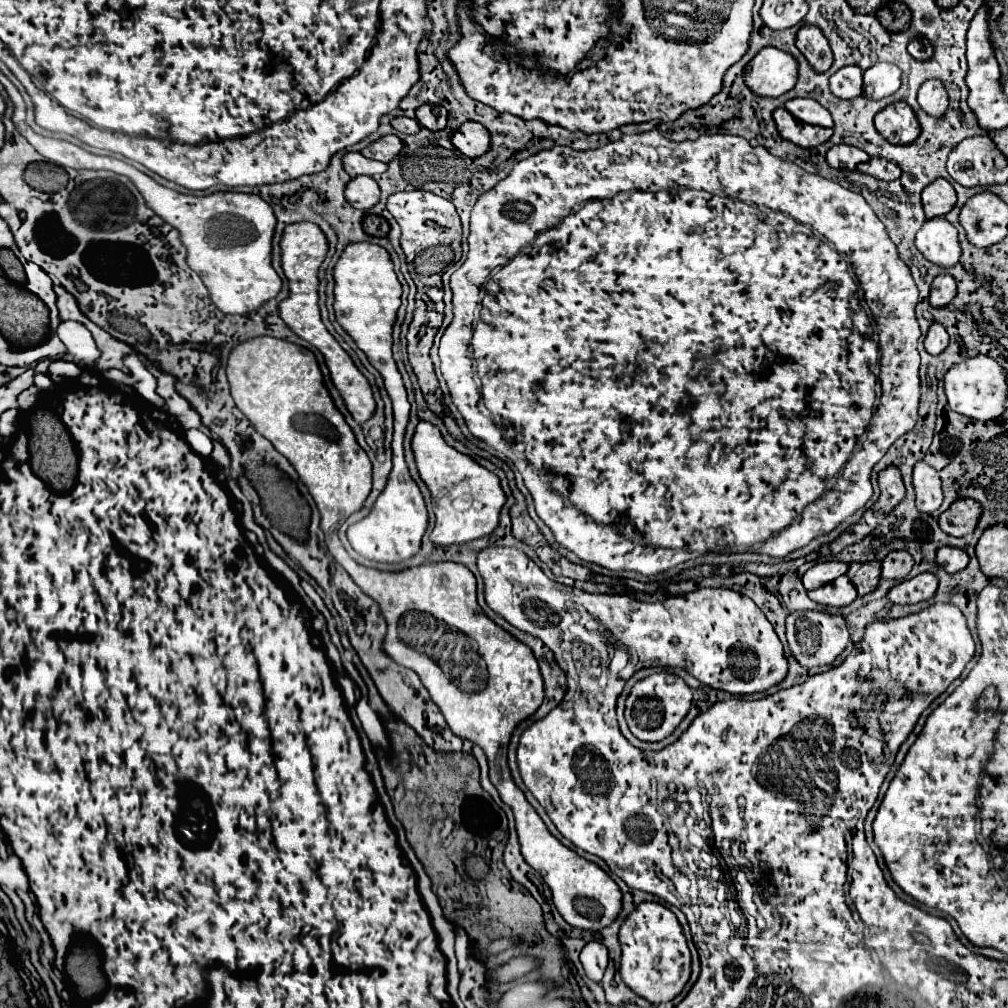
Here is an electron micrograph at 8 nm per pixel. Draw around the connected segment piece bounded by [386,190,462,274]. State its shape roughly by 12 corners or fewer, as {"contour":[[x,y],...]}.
{"contour":[[424,190],[386,202],[412,266],[446,246],[458,262],[462,226],[454,204]]}

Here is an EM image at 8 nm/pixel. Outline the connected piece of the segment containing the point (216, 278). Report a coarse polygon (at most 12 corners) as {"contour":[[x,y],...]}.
{"contour":[[134,166],[218,310],[276,298],[276,218],[260,196],[180,194]]}

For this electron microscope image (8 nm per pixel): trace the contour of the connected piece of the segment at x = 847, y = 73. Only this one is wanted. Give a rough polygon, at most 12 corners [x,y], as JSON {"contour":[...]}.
{"contour":[[844,66],[830,76],[838,98],[862,94],[862,70]]}

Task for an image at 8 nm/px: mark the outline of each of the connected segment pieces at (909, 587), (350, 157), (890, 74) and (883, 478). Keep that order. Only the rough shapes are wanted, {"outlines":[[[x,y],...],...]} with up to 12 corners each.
{"outlines":[[[924,572],[888,592],[894,604],[916,604],[936,594],[938,578]],[[360,152],[342,158],[344,170],[354,176],[386,172],[384,162],[368,160]],[[878,62],[864,72],[864,96],[886,98],[900,88],[900,68]],[[888,466],[878,474],[880,498],[872,512],[888,514],[904,500],[900,470]]]}

